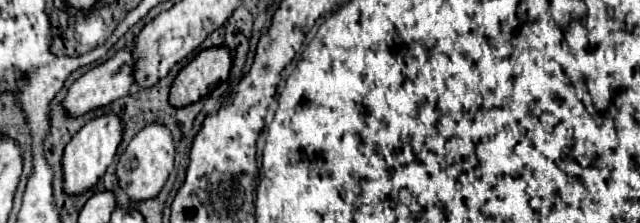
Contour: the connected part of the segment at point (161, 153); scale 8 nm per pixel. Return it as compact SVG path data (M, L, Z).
M155 124L145 126L139 134L135 134L131 144L119 156L117 162L119 186L125 190L131 202L143 202L155 198L163 188L163 184L167 182L169 172L173 170L173 158L175 158L175 148L171 142L171 134L167 134L163 126L155 126Z

